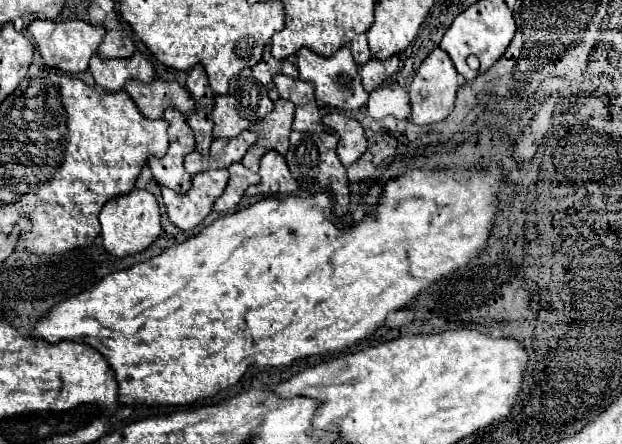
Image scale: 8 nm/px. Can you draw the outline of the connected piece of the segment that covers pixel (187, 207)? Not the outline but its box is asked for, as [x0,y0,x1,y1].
[162,170,228,230]

